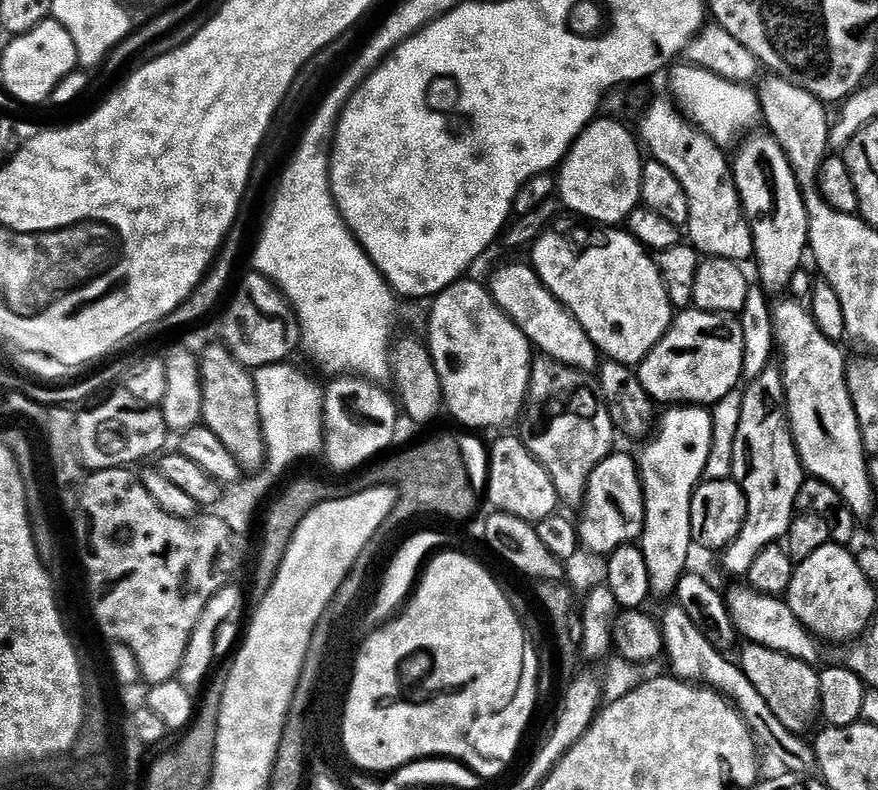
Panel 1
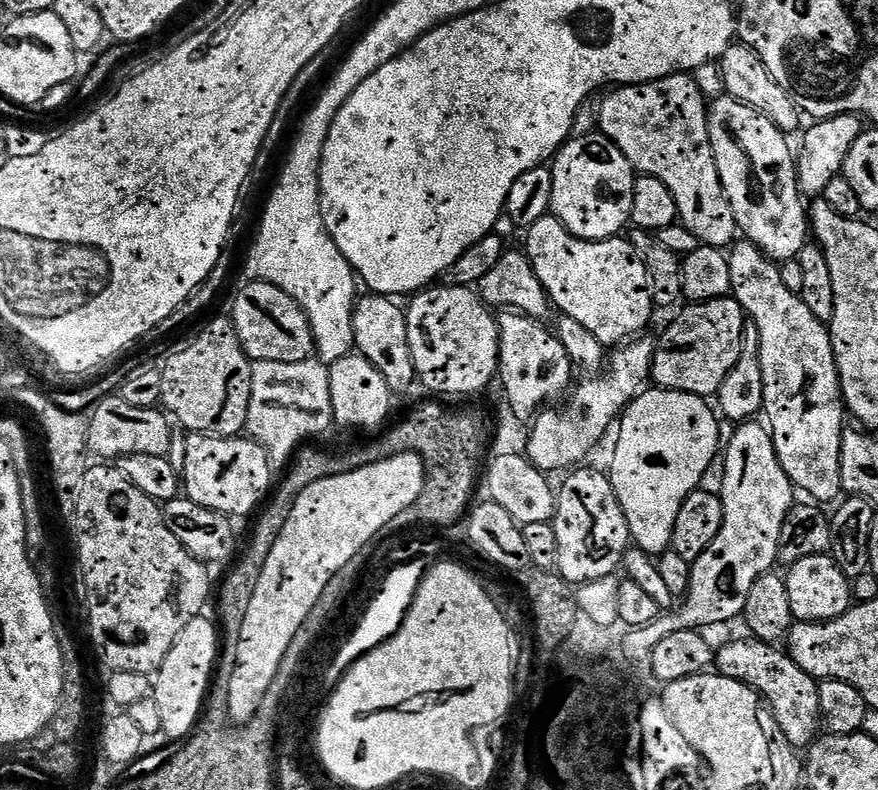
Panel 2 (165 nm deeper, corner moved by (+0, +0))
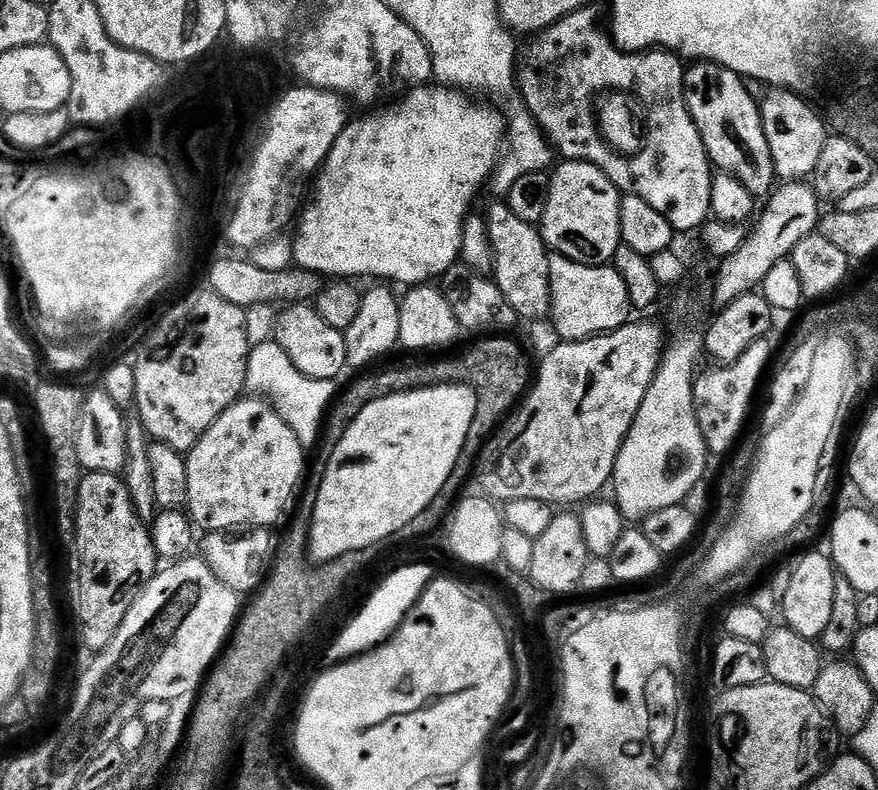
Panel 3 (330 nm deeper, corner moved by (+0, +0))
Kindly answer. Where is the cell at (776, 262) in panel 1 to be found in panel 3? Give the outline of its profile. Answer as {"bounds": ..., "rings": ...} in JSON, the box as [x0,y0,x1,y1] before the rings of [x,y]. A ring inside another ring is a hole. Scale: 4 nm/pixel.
{"bounds":[684,62,778,198],"rings":[[[711,62],[693,63],[684,78],[688,109],[702,134],[708,159],[717,169],[738,178],[738,182],[742,182],[752,196],[764,198],[777,187],[778,177],[774,162],[769,158],[772,150],[768,135],[764,133],[761,105],[748,93],[747,86],[737,72]],[[760,160],[764,160],[764,168],[755,172],[752,168],[758,167]]]}

